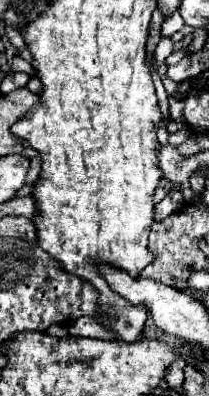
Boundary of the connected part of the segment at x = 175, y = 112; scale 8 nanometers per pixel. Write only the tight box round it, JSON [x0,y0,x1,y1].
[169,96,184,120]

